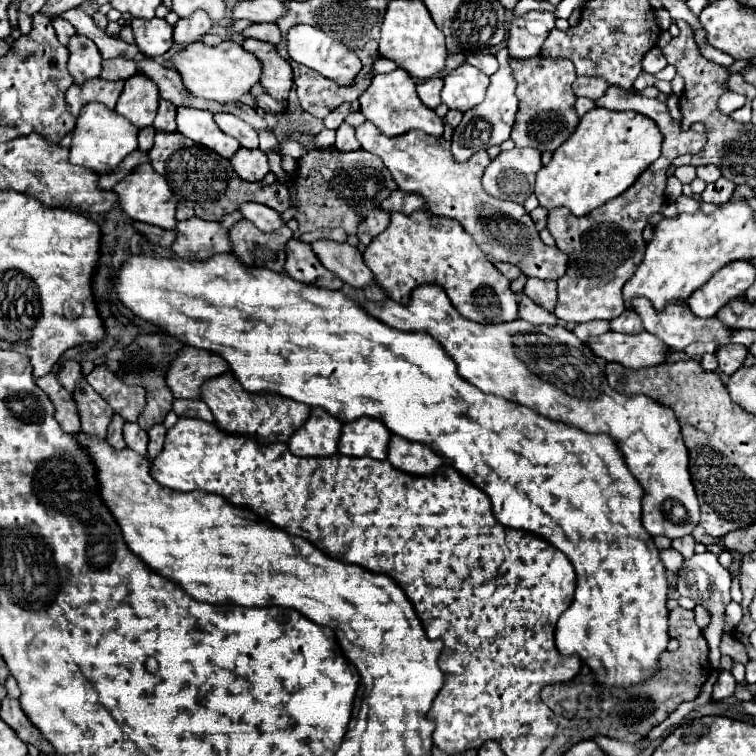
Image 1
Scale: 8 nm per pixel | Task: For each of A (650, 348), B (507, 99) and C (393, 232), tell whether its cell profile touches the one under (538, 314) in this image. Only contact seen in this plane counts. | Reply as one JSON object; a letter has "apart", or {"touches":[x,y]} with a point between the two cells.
{"A":"apart","B":"apart","C":{"touches":[517,306]}}

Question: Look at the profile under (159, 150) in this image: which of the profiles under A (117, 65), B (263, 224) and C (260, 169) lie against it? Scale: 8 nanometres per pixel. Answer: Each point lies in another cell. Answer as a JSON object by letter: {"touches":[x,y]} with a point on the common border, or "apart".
{"A":"apart","B":{"touches":[260,203]},"C":{"touches":[238,175]}}

